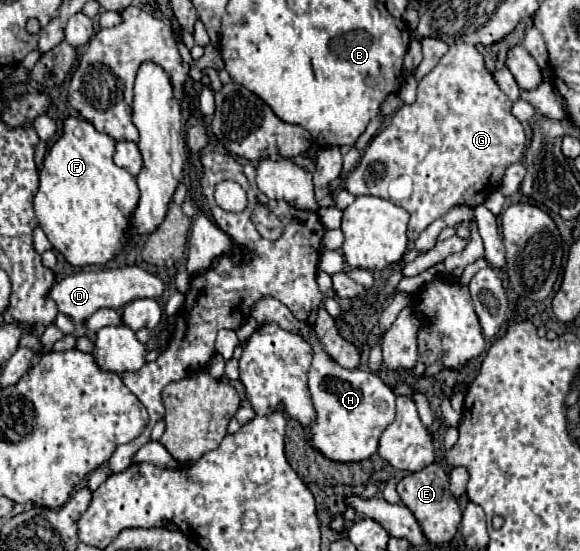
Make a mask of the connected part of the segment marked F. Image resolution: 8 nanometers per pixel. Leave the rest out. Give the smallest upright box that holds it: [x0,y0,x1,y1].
[35,117,139,267]

